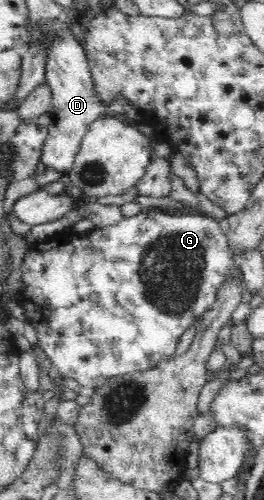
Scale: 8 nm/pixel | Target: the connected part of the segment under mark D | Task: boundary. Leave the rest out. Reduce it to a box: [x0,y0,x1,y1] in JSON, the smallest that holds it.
[41,29,113,174]

